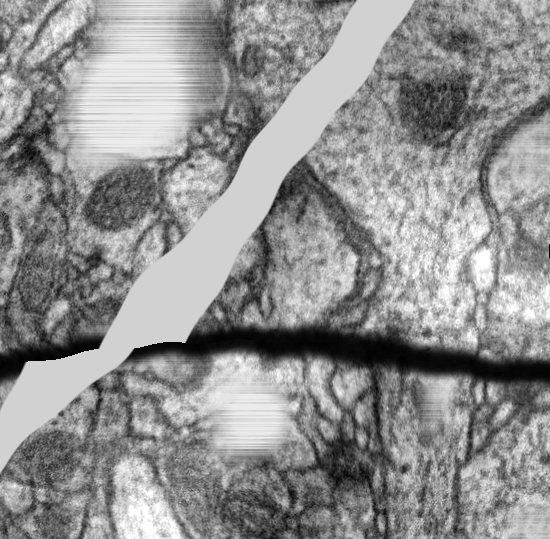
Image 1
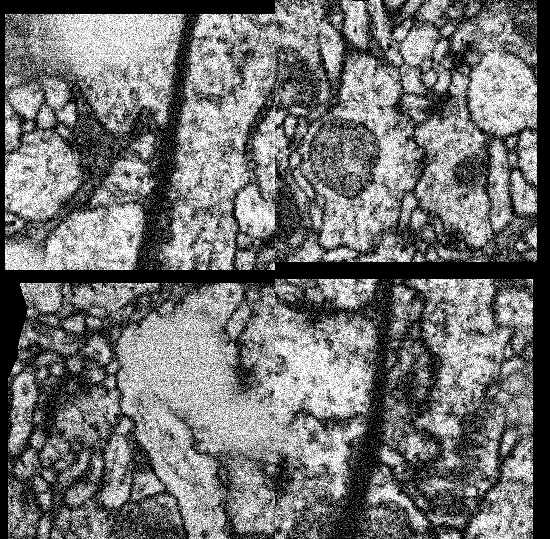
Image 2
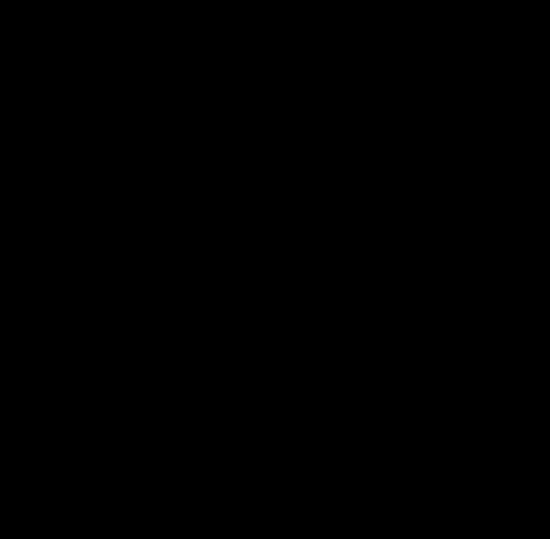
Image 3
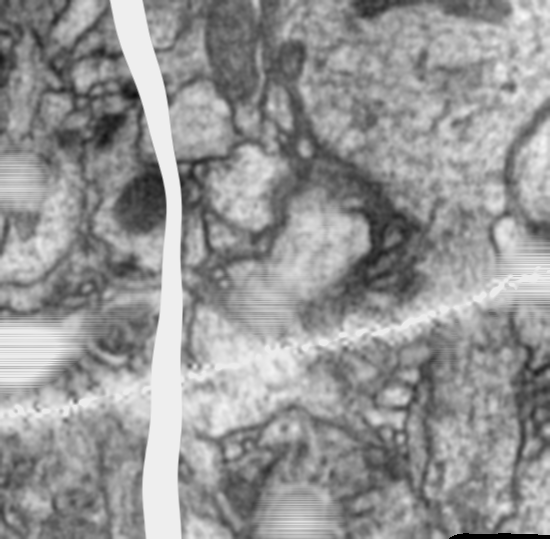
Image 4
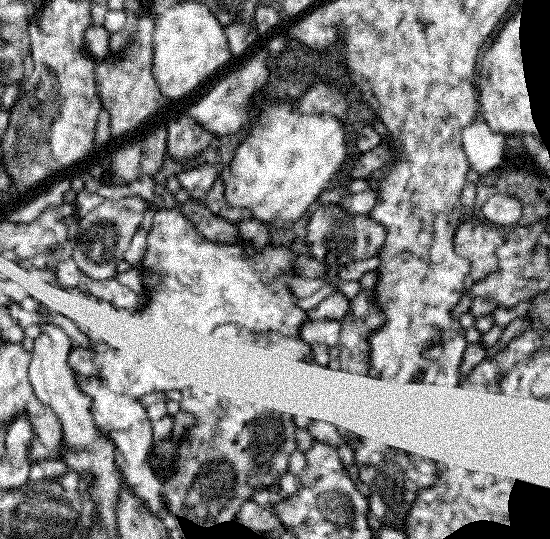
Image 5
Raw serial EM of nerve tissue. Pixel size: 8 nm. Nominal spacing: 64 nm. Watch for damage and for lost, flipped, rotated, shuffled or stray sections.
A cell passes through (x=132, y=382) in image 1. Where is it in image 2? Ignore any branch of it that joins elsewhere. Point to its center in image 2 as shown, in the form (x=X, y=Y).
(x=275, y=359)

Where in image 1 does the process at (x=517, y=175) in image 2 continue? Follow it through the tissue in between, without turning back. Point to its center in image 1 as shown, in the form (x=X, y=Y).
(x=232, y=300)

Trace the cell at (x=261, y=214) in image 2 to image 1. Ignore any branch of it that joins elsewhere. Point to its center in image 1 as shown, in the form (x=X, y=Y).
(x=480, y=267)

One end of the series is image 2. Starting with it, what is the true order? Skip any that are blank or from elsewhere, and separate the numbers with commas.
2, 5, 4, 1

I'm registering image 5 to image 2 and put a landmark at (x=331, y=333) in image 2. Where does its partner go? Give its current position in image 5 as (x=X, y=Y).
(x=258, y=258)

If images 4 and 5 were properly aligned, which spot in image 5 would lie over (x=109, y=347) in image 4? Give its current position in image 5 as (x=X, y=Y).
(x=94, y=259)

